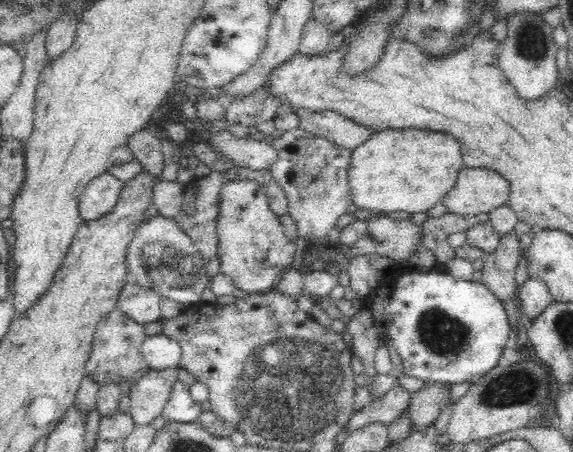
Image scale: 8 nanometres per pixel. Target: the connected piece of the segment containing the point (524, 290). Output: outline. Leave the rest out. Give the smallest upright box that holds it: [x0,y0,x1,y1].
[517,275,554,320]

